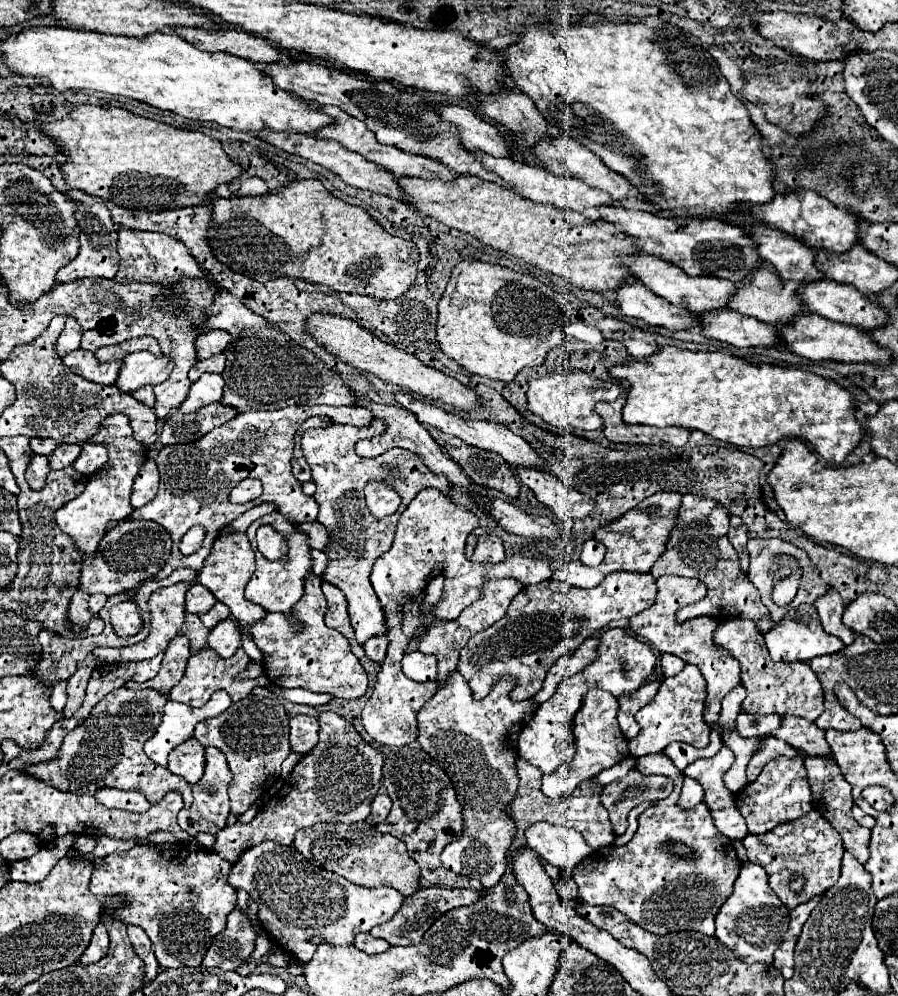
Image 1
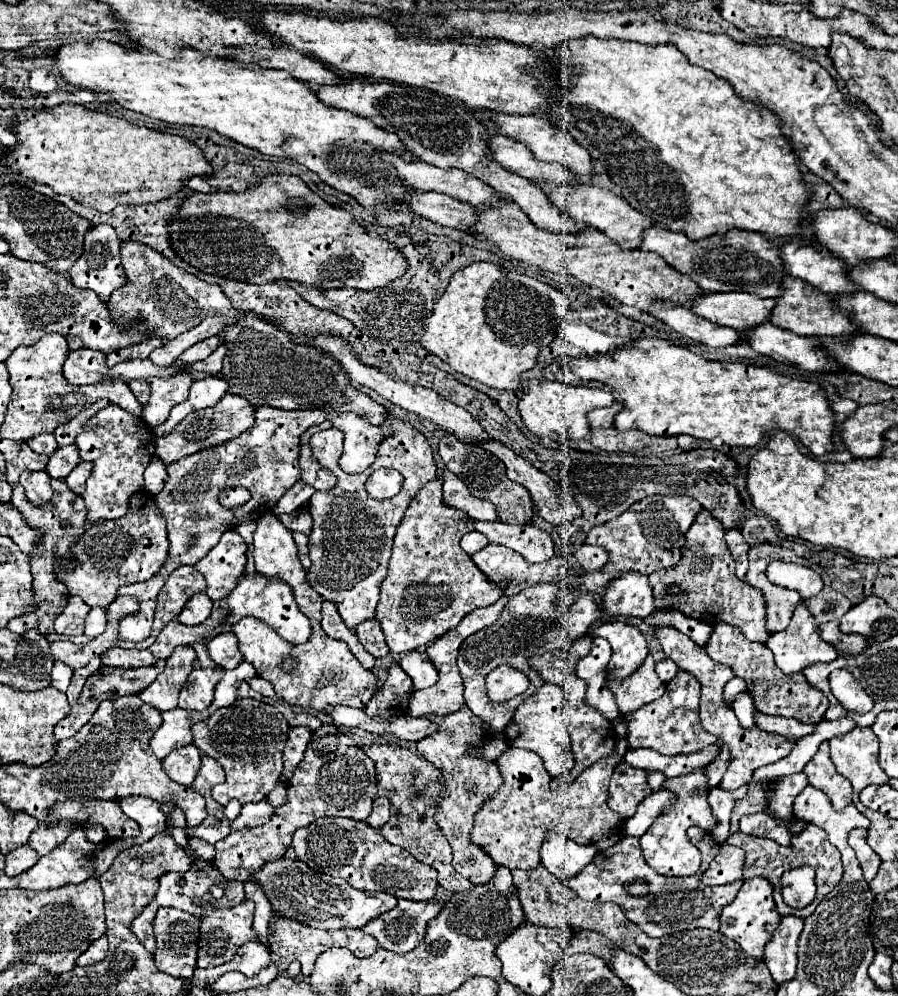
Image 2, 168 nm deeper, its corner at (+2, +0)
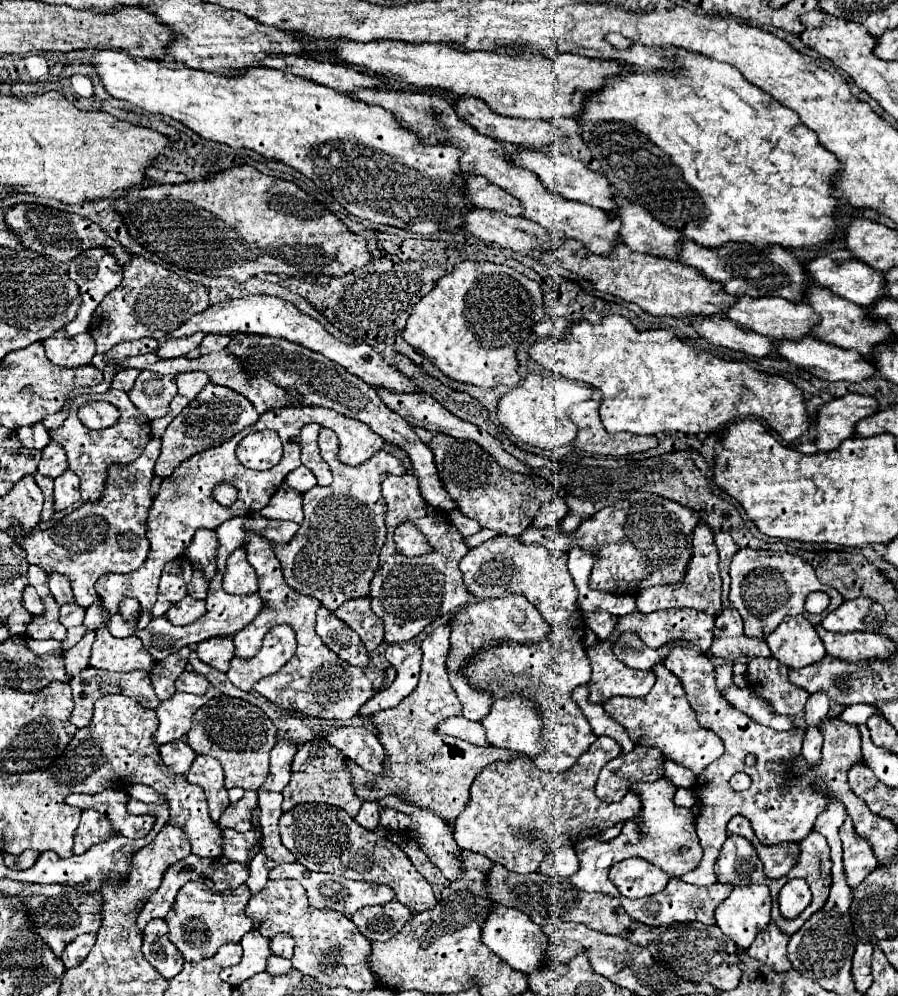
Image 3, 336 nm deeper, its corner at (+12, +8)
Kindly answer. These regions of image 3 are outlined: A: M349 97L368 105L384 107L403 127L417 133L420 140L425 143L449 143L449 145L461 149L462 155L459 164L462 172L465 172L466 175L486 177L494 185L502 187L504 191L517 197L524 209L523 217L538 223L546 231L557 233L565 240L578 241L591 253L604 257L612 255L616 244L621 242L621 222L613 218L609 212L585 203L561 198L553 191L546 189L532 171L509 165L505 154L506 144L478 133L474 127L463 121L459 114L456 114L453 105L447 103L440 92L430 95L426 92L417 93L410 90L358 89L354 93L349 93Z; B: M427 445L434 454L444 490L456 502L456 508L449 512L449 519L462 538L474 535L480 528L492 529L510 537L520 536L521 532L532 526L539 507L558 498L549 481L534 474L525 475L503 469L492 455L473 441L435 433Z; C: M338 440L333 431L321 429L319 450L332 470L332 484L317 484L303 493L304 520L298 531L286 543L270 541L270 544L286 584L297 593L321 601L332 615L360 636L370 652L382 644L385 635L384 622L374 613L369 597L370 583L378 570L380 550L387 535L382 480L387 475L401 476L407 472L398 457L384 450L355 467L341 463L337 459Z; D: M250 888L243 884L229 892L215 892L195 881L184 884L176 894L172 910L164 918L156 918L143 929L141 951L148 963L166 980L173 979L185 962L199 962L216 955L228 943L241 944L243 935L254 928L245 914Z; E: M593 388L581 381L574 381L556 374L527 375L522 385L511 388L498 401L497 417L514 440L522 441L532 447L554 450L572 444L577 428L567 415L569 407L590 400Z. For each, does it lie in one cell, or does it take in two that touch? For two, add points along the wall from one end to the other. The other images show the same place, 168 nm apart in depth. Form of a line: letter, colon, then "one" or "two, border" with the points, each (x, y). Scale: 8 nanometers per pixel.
A: one
B: two, border (455, 508), (473, 518), (481, 527)
C: two, border (368, 596), (351, 598), (331, 612)
D: two, border (164, 918), (163, 920), (167, 926), (167, 938), (185, 961)
E: one

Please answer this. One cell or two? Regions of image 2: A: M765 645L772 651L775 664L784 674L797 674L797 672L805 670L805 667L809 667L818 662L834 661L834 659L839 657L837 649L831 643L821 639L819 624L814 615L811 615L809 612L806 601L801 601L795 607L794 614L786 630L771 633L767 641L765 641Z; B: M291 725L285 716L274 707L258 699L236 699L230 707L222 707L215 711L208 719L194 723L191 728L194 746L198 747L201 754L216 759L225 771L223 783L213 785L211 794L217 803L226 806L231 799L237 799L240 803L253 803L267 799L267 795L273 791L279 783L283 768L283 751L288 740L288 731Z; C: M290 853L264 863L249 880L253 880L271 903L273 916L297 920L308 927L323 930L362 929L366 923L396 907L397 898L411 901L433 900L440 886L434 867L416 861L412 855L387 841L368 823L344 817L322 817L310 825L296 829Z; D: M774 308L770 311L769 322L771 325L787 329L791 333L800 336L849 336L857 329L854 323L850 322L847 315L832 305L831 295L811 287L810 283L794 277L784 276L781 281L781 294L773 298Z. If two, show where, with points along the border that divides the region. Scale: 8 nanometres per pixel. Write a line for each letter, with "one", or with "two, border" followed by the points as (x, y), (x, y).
A: one
B: one
C: two, border (291, 853), (300, 858), (313, 870), (344, 878), (356, 888), (384, 891), (396, 898)
D: one

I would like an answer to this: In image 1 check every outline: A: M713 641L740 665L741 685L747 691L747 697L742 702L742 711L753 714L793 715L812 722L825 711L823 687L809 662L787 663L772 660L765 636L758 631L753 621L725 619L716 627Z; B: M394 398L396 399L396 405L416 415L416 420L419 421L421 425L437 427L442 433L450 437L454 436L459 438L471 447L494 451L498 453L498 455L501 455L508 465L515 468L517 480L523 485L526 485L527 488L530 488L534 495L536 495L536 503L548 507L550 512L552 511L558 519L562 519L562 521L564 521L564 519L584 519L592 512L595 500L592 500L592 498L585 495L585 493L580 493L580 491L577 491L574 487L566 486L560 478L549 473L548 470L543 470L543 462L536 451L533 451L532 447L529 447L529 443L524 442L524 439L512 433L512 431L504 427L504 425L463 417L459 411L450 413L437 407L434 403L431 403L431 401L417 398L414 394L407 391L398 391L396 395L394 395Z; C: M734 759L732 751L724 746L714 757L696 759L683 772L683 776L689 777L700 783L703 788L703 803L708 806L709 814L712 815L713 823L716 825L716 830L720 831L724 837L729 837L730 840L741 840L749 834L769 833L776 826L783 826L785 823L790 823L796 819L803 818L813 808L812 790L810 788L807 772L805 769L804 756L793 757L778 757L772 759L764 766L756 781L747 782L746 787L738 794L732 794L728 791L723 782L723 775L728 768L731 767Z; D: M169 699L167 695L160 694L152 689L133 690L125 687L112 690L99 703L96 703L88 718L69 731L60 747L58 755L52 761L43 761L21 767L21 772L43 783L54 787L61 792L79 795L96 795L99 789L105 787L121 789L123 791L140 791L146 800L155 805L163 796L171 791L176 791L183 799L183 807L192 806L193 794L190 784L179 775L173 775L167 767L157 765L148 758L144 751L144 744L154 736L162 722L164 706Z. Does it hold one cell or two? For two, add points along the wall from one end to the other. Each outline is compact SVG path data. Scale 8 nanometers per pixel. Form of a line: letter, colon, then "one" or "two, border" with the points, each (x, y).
A: one
B: two, border (515, 468), (517, 466), (535, 466), (542, 469)
C: two, border (735, 794), (734, 803), (744, 819), (748, 834)
D: one

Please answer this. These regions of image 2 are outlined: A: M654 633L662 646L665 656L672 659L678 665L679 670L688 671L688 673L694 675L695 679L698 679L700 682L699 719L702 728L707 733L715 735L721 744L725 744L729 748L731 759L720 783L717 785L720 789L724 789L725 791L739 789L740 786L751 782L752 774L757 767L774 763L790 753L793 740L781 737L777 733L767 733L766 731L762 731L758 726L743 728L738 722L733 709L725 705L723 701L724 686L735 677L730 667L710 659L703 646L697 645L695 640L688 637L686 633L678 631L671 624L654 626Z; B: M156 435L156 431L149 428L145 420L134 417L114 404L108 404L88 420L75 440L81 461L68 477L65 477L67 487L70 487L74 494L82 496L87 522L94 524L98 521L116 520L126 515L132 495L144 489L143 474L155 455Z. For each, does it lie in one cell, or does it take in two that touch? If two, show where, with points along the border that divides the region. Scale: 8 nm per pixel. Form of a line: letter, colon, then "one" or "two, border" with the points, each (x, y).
A: one
B: two, border (81, 460), (89, 461), (92, 464), (90, 473), (85, 480), (82, 495)

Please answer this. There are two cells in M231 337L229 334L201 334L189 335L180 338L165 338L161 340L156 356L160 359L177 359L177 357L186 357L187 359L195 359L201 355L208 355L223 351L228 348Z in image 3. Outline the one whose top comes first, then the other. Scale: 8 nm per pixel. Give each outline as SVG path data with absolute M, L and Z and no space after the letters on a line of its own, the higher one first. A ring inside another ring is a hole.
M201 332L195 333L195 335L189 335L180 338L165 338L161 340L158 349L156 349L156 356L160 359L177 359L177 357L184 357L188 352L198 348L202 340L206 337Z
M208 334L200 343L198 348L188 352L185 356L187 359L195 359L201 355L208 355L208 353L214 353L223 351L228 348L231 337L229 334Z

